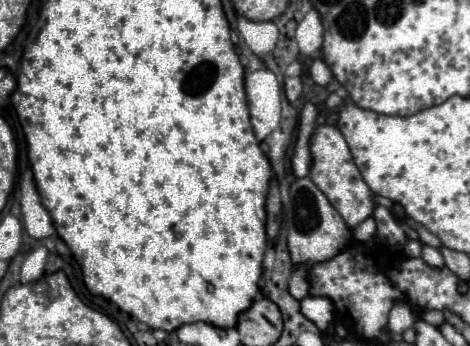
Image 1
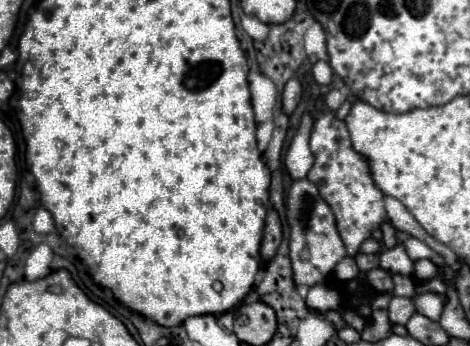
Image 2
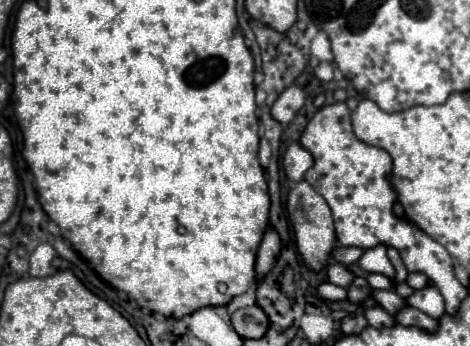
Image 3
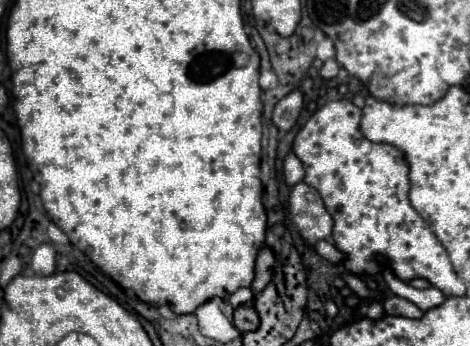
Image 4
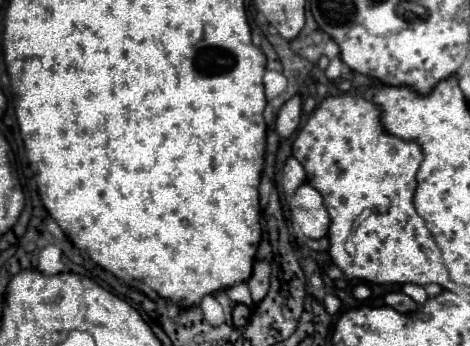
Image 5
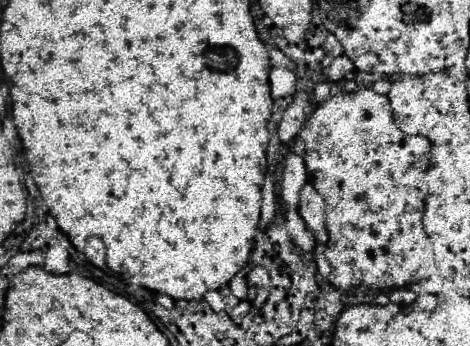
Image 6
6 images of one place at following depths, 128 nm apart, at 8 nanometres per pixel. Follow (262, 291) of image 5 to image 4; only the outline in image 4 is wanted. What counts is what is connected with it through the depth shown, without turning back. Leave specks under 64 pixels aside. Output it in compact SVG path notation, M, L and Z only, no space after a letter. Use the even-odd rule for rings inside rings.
M268 246L260 248L260 254L256 258L256 278L252 282L252 292L258 294L266 288L266 284L272 278L272 264L274 264L274 252Z

